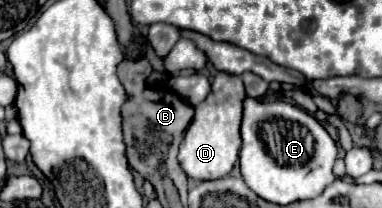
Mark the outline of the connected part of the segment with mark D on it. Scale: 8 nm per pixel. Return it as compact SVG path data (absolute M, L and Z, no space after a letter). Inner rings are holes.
M218 72L212 90L204 102L200 102L194 110L194 118L186 130L186 136L180 144L178 162L184 168L184 172L198 182L204 180L218 180L230 174L234 168L238 154L240 154L240 124L242 124L242 106L246 100L244 82L240 76Z

